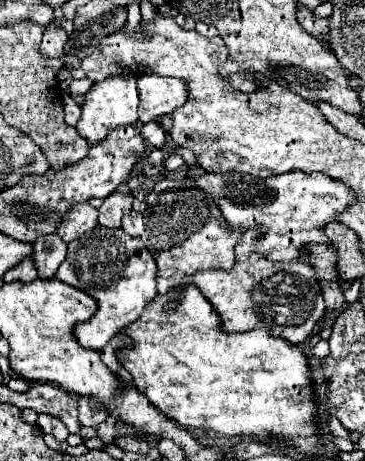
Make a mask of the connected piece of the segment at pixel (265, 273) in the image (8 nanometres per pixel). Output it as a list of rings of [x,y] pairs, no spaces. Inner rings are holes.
[[[247,229],[235,247],[233,269],[199,271],[193,285],[211,301],[223,321],[225,331],[247,331],[267,327],[277,337],[291,343],[303,343],[311,337],[317,321],[325,313],[323,293],[315,277],[315,269],[307,263],[275,263],[261,255],[257,247],[257,231]]]

